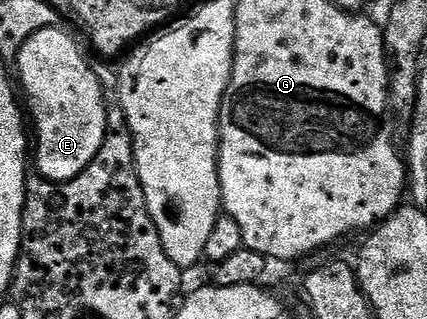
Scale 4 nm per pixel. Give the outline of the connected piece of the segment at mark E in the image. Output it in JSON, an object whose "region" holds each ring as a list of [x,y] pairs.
{"region":[[[52,25],[28,36],[28,40],[18,47],[16,55],[17,85],[32,131],[32,166],[38,169],[42,177],[39,179],[50,184],[67,182],[80,176],[80,172],[92,164],[108,138],[102,86],[97,76],[86,67],[85,60],[77,54],[77,44],[58,29],[57,25]]]}

